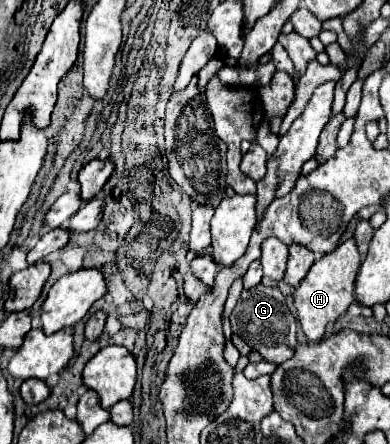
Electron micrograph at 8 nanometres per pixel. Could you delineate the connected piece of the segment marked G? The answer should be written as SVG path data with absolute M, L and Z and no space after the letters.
M258 284L250 290L242 290L238 304L230 314L232 332L238 334L252 350L260 352L264 360L282 364L286 358L294 354L296 348L296 320L288 310L284 296L278 288Z

